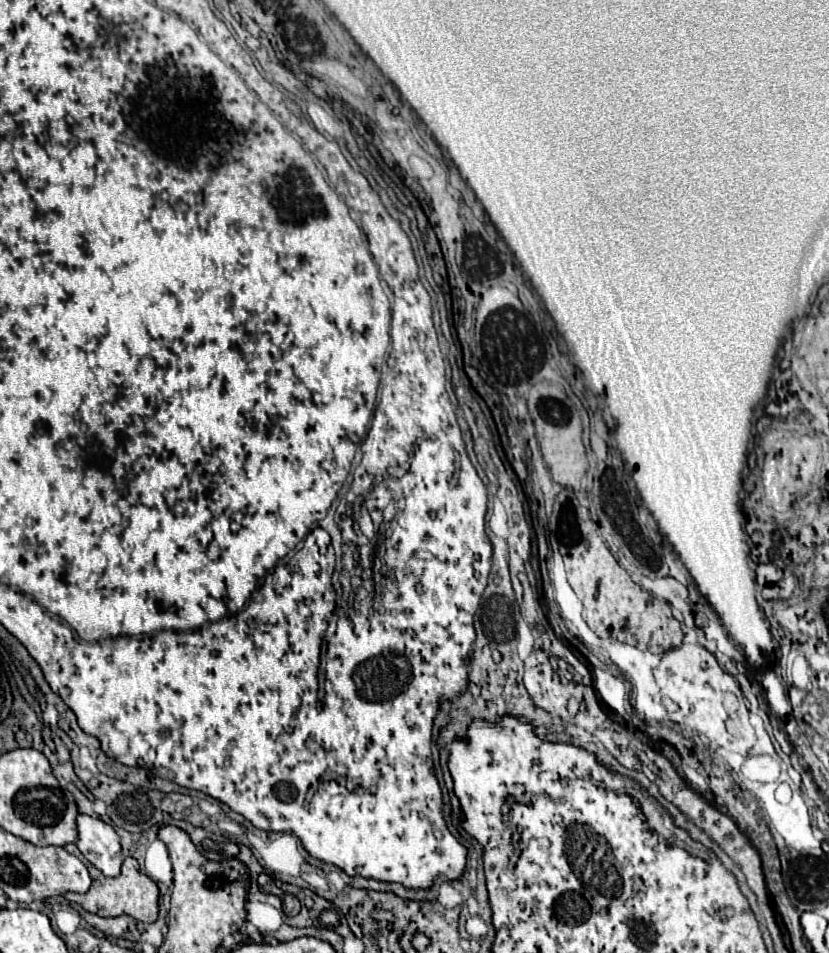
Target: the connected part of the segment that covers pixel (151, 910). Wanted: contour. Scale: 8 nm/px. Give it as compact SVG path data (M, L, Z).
M126 858L122 866L122 874L118 878L106 878L102 872L98 872L90 862L86 862L86 868L92 876L92 886L86 894L74 894L68 892L64 894L70 902L80 904L84 910L104 916L104 918L114 918L114 916L132 916L140 922L154 922L158 918L158 898L160 890L154 880L150 880L142 870L140 864L134 858Z

